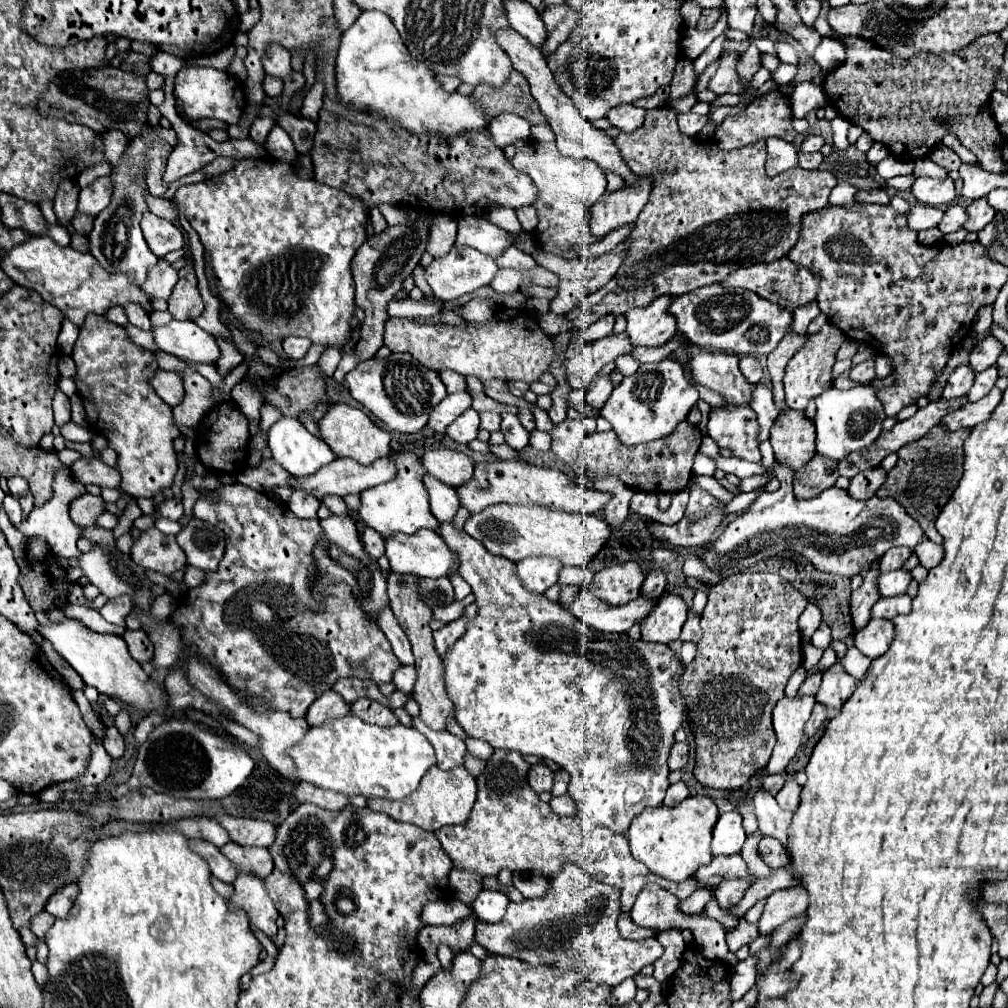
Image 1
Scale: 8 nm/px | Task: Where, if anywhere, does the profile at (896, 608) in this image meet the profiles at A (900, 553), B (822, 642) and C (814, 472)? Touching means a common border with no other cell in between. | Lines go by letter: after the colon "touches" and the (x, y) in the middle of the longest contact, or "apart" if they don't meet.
A: apart
B: apart
C: apart

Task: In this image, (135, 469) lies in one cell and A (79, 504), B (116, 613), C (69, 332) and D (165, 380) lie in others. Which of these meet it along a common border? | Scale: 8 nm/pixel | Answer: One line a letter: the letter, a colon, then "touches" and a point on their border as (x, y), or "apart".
A: apart
B: apart
C: touches (75, 341)
D: touches (157, 393)

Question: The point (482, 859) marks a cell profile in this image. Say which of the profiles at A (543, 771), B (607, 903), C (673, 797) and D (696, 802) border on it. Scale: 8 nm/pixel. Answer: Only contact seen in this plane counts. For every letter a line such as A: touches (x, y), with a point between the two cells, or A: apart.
A: touches (528, 783)
B: touches (592, 878)
C: apart
D: touches (639, 860)

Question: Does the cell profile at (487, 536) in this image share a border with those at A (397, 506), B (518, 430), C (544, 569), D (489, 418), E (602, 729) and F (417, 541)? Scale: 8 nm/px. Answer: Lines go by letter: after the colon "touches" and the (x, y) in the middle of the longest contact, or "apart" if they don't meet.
A: apart
B: apart
C: touches (542, 556)
D: apart
E: touches (487, 549)
F: apart

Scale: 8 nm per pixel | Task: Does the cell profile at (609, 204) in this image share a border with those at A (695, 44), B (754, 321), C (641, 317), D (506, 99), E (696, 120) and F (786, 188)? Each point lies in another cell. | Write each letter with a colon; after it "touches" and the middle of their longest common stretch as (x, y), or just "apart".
A: apart
B: apart
C: apart
D: apart
E: apart
F: touches (648, 195)

